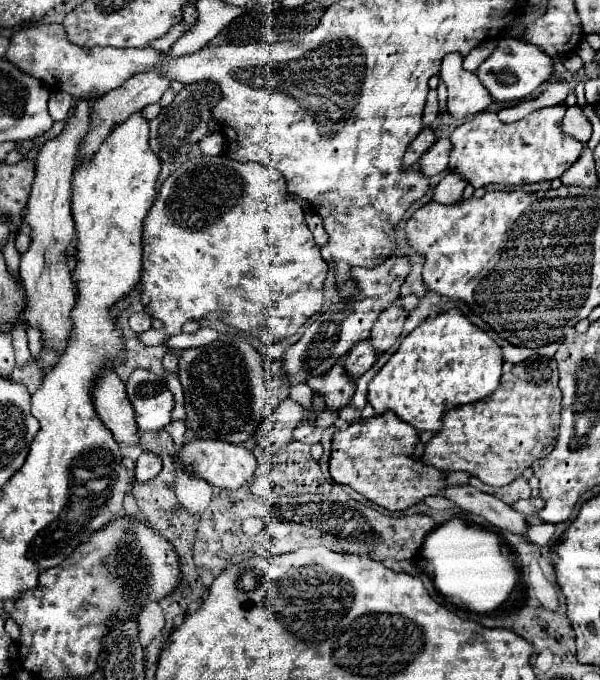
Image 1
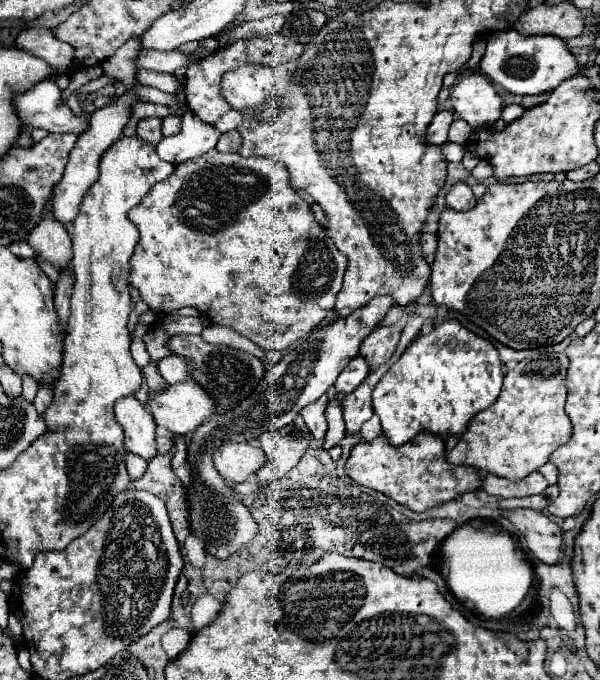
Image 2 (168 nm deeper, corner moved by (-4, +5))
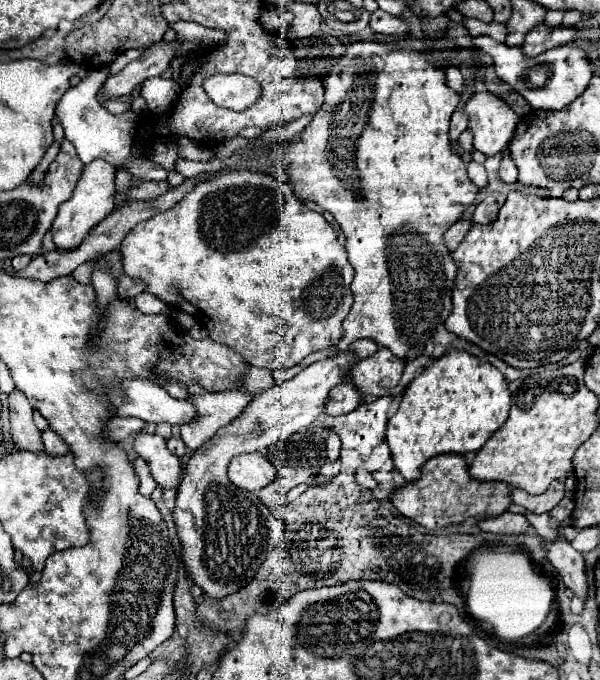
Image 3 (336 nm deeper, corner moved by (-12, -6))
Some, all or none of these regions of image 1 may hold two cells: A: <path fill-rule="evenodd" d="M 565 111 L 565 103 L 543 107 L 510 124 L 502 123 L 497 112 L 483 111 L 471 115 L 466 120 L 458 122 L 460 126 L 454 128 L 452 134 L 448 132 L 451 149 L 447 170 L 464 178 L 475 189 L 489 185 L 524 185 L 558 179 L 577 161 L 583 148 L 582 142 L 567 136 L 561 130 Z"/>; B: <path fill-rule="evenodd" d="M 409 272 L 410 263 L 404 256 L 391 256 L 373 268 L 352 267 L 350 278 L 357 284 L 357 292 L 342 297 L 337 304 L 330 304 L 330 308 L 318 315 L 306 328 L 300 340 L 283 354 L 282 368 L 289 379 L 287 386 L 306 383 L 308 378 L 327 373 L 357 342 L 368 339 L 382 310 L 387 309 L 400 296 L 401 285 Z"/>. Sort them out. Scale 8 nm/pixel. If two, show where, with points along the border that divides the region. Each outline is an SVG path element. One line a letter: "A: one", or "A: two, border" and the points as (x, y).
A: one
B: one

